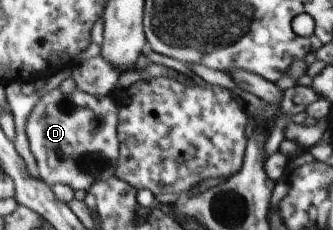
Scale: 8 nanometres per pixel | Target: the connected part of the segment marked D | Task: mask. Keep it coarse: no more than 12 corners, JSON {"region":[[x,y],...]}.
{"region":[[44,94],[25,123],[41,181],[114,176],[117,106]]}

